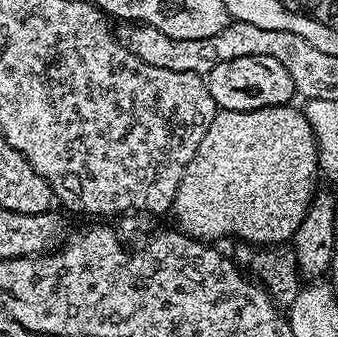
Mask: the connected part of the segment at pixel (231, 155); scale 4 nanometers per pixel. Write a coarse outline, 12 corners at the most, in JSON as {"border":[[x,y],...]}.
{"border":[[295,105],[216,110],[175,191],[200,241],[294,240],[319,145]]}

